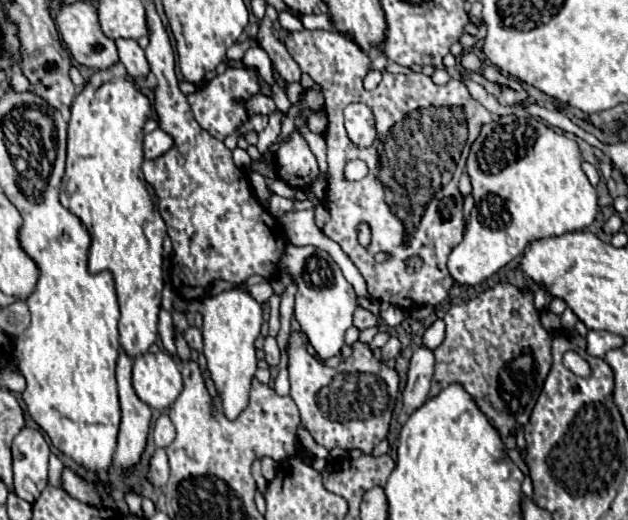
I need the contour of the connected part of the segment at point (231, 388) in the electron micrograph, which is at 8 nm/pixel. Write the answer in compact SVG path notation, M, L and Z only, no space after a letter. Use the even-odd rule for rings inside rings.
M233 287L202 300L195 299L189 302L188 307L191 308L188 312L203 315L203 353L207 359L207 369L215 381L217 393L223 397L225 415L229 419L235 419L249 403L251 379L257 371L255 339L261 335L263 309L243 287Z

